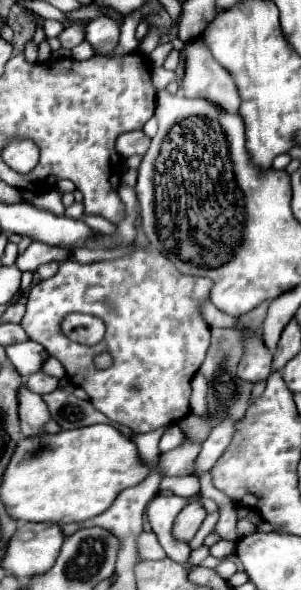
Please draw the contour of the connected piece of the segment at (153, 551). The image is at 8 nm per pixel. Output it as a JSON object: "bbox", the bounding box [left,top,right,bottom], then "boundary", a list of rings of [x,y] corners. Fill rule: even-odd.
{"bbox":[137,531,167,561],"boundary":[[[143,531],[139,537],[137,537],[137,555],[141,561],[155,561],[155,559],[163,559],[167,557],[165,551],[161,549],[155,533],[151,531]]]}

